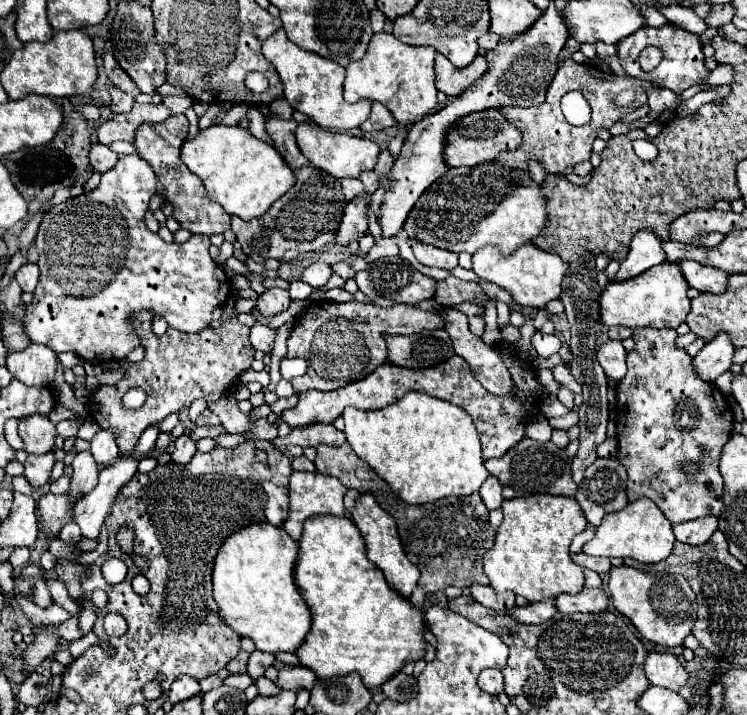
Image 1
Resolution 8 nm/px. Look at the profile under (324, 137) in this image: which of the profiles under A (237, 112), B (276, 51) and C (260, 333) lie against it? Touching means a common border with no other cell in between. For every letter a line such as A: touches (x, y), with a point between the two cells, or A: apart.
A: apart
B: touches (328, 129)
C: apart

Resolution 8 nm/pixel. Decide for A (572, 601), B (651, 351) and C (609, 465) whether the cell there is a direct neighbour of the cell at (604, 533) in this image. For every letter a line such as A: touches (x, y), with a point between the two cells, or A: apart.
A: apart
B: touches (656, 505)
C: touches (611, 512)

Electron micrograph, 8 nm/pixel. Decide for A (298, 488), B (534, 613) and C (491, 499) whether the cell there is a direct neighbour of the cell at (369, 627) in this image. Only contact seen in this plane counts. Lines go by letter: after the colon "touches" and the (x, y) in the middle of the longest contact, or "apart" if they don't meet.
A: touches (317, 515)
B: apart
C: apart

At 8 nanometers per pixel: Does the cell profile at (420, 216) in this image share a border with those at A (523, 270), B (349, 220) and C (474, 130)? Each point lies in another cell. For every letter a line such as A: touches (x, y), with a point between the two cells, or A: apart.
A: touches (499, 249)
B: apart
C: touches (470, 166)

